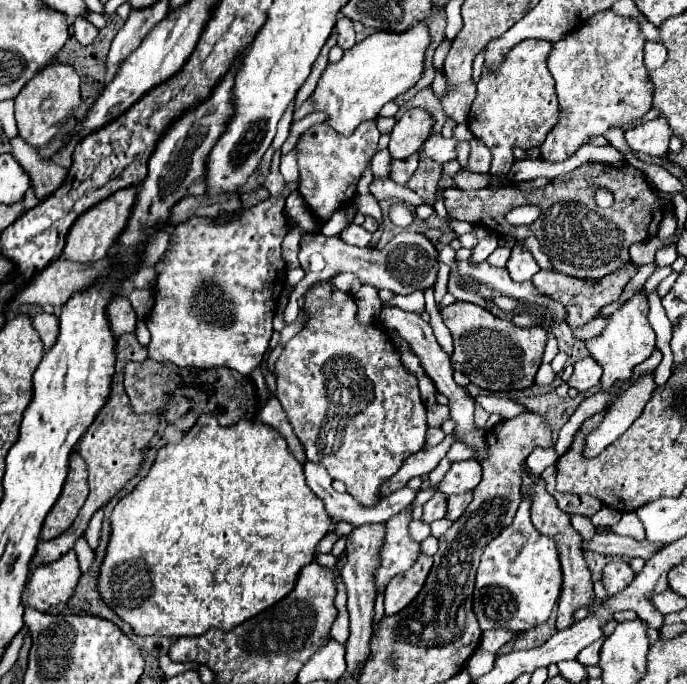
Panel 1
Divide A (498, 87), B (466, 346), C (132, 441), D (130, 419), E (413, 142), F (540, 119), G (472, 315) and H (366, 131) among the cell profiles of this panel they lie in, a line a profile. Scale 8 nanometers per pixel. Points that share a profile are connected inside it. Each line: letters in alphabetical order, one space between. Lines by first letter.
A F
B G
C D
E
H

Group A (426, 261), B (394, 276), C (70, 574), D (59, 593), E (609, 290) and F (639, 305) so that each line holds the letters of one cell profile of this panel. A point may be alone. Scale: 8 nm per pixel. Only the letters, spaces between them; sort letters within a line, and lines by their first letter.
A B
C D
E
F

